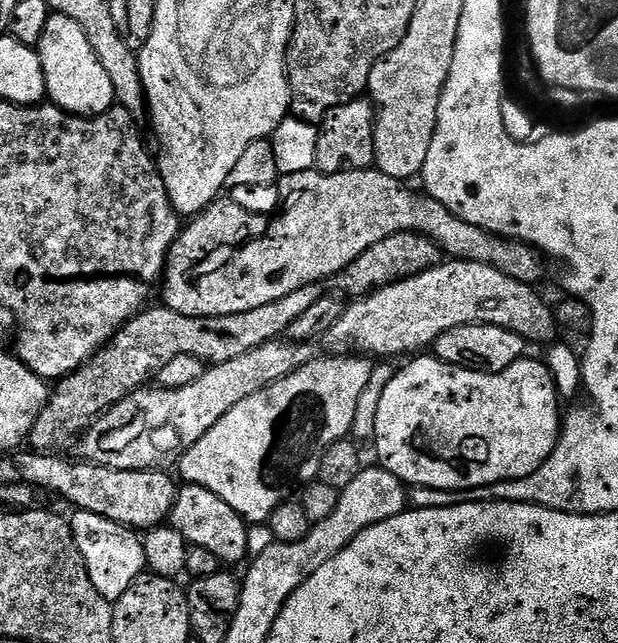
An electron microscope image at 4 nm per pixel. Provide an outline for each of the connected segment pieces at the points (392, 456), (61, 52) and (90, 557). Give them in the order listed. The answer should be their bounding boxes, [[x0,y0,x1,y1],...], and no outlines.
[[374,354,562,494],[38,14,116,117],[71,511,146,602]]

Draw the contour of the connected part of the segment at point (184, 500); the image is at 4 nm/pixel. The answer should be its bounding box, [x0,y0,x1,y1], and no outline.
[170,483,249,566]

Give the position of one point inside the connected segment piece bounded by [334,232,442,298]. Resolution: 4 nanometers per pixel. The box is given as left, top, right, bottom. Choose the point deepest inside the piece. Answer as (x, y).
(406, 255)

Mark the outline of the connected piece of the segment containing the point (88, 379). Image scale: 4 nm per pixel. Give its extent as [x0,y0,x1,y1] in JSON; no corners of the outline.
[27,284,325,454]

